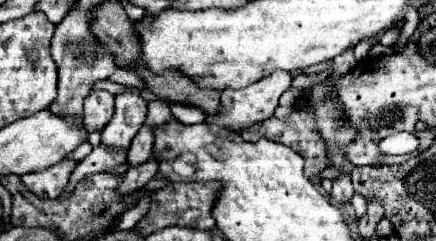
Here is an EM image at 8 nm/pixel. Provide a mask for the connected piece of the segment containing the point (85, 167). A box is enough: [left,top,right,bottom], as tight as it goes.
[65,144,127,194]

